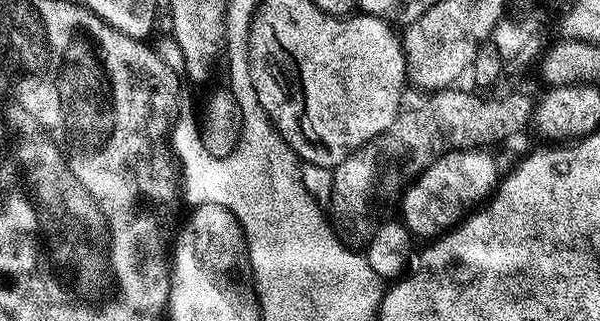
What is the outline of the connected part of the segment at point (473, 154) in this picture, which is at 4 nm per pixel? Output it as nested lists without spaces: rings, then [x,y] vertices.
[[[464,147],[446,153],[402,190],[404,193],[401,220],[416,238],[438,237],[440,233],[462,221],[472,206],[490,198],[500,180],[501,172],[499,173],[494,159],[487,153],[490,152],[480,151],[475,147]]]

